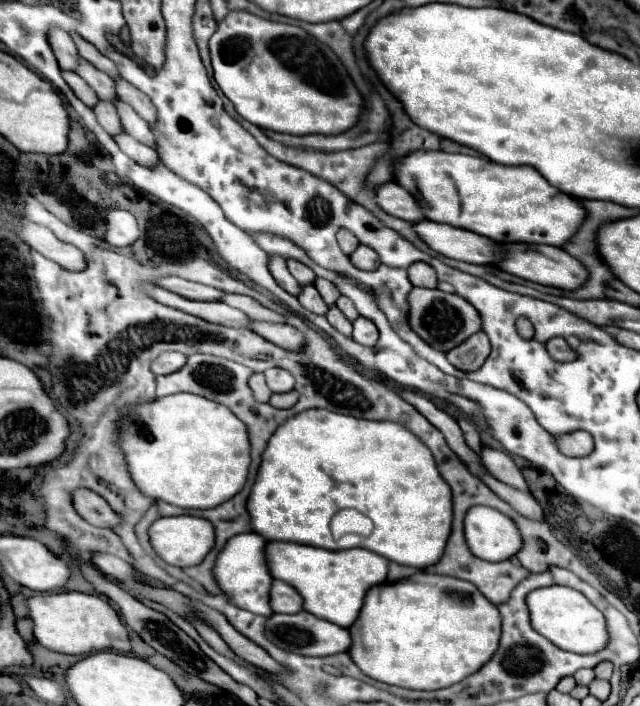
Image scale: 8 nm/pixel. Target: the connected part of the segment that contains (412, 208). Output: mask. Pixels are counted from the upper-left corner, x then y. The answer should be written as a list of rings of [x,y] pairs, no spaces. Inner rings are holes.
[[[386,182],[376,188],[376,204],[390,216],[414,222],[422,220],[422,212],[418,212],[418,204],[414,204],[414,198],[400,188],[396,182]]]

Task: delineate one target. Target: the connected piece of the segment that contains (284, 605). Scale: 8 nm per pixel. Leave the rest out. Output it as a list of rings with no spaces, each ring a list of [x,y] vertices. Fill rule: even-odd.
[[[274,580],[272,582],[272,588],[270,588],[270,606],[272,606],[272,612],[278,612],[278,614],[294,614],[294,612],[300,612],[302,610],[302,598],[286,582]]]

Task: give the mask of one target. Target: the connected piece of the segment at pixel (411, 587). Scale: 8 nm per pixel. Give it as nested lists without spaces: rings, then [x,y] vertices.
[[[418,572],[408,580],[372,586],[366,592],[356,622],[348,630],[352,636],[348,654],[366,676],[400,688],[406,688],[406,684],[438,684],[440,688],[448,688],[490,660],[494,648],[498,648],[500,616],[498,608],[490,604],[474,584],[452,576]]]

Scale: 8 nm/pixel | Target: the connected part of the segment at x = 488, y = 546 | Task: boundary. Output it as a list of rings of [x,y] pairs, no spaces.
[[[472,506],[466,512],[464,538],[470,552],[488,562],[508,560],[522,546],[516,524],[502,512],[488,506]]]

